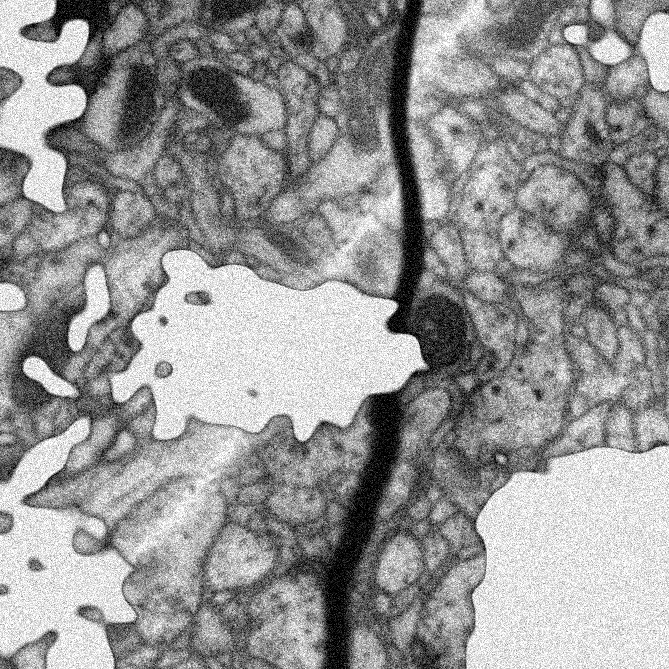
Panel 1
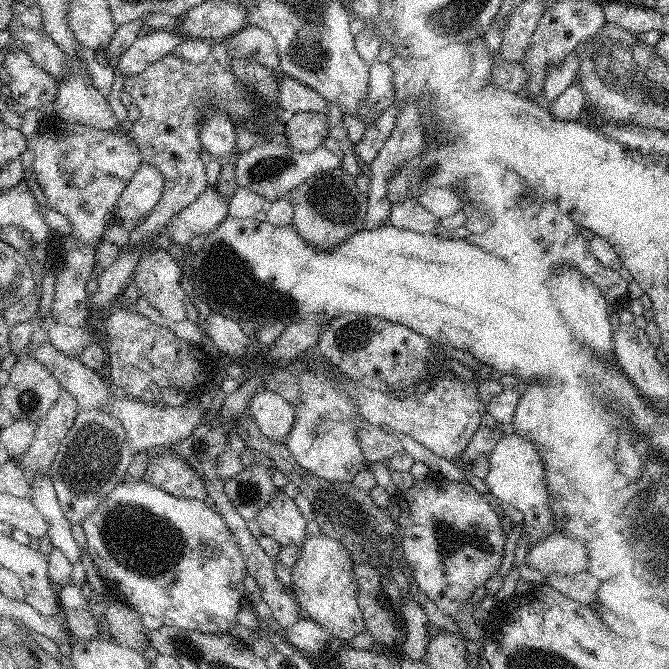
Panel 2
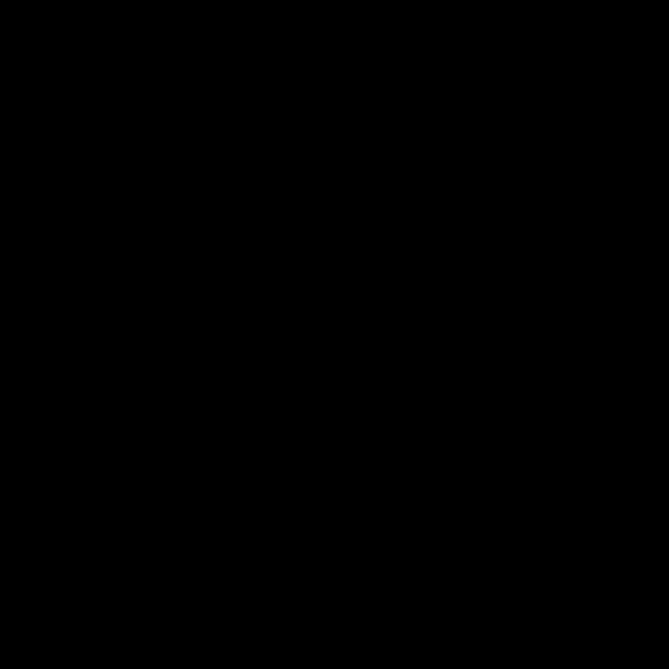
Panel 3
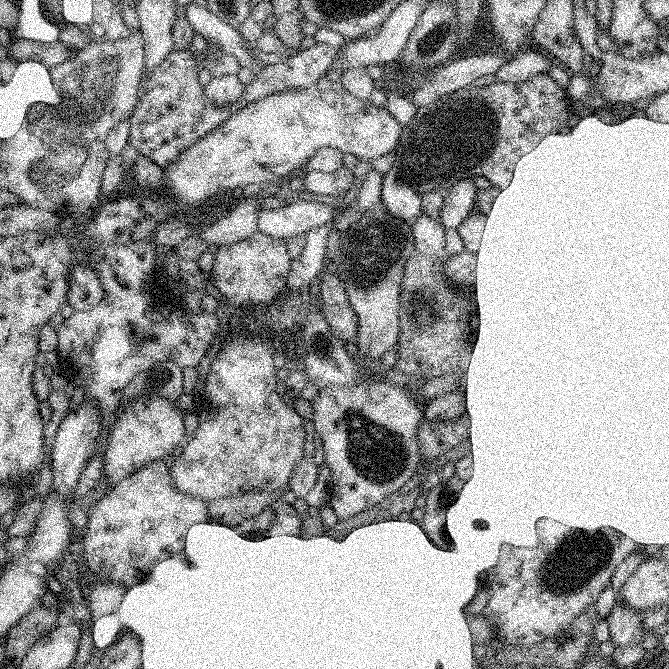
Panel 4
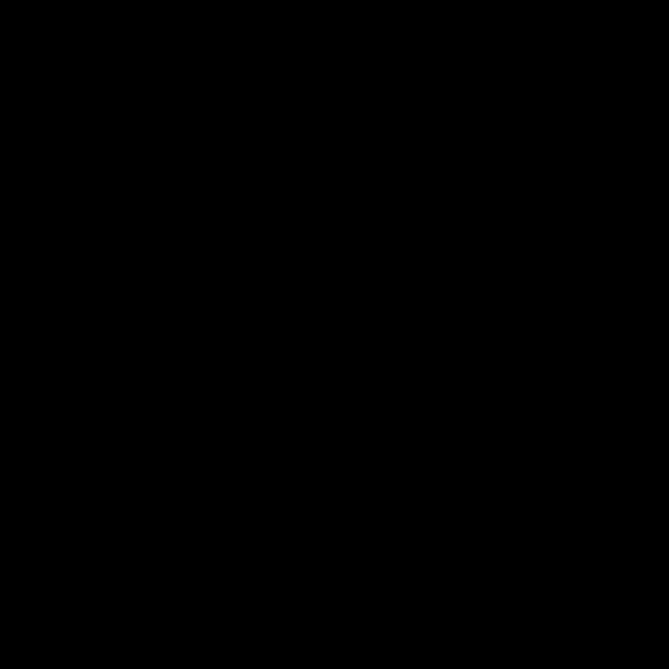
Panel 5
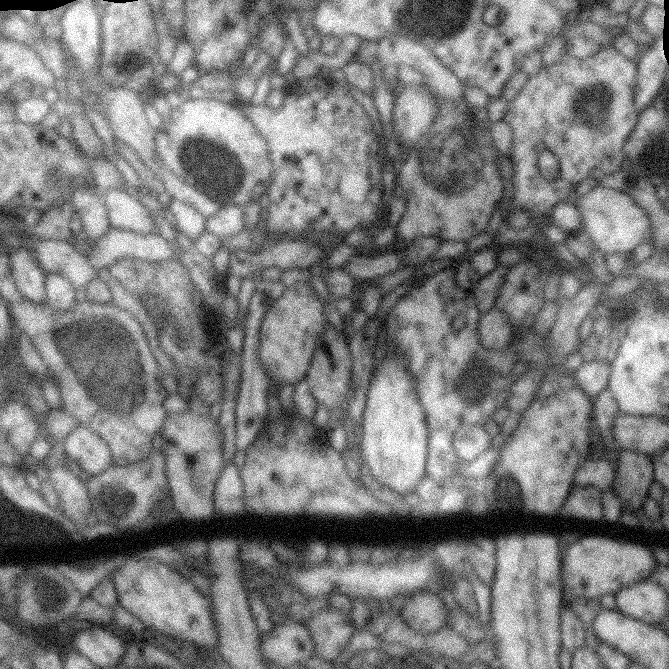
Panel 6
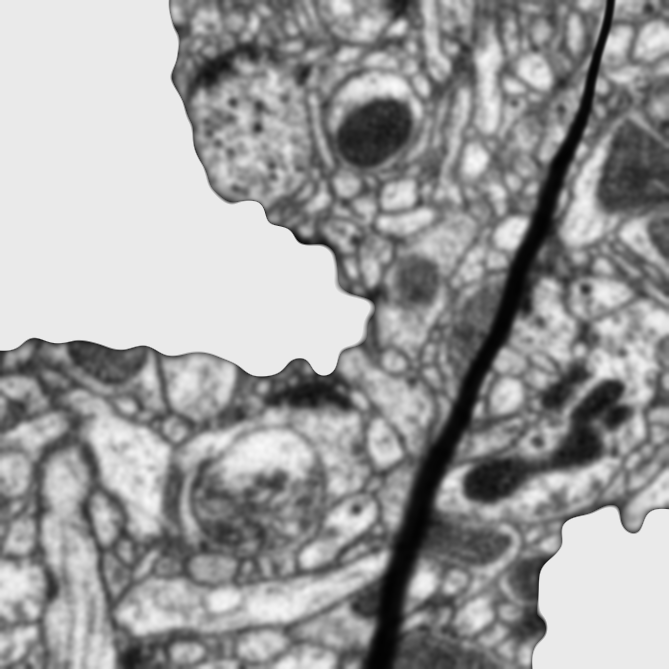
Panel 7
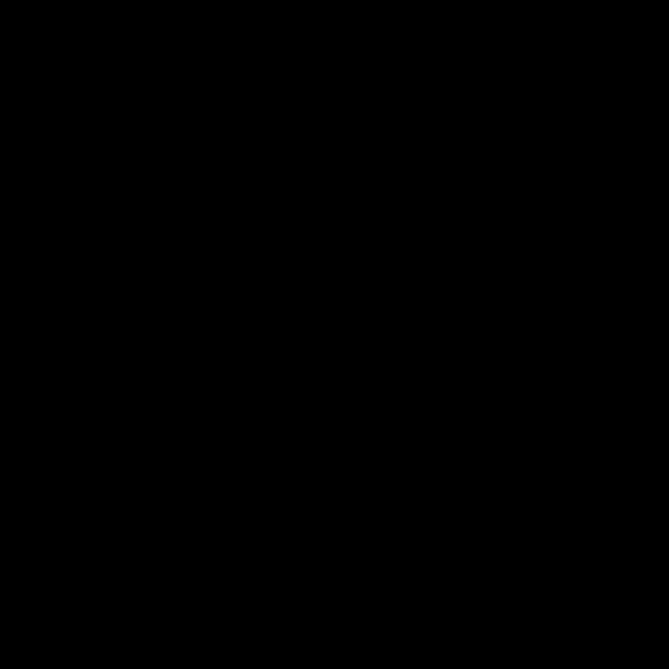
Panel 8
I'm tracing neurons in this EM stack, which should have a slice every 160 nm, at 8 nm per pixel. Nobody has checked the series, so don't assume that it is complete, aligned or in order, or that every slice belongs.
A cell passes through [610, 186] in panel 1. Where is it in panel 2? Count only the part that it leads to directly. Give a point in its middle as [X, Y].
[18, 206]

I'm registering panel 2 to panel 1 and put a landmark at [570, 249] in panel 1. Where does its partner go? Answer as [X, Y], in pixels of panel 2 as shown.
[89, 208]

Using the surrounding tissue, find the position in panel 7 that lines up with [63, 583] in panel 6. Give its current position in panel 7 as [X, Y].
[497, 576]

